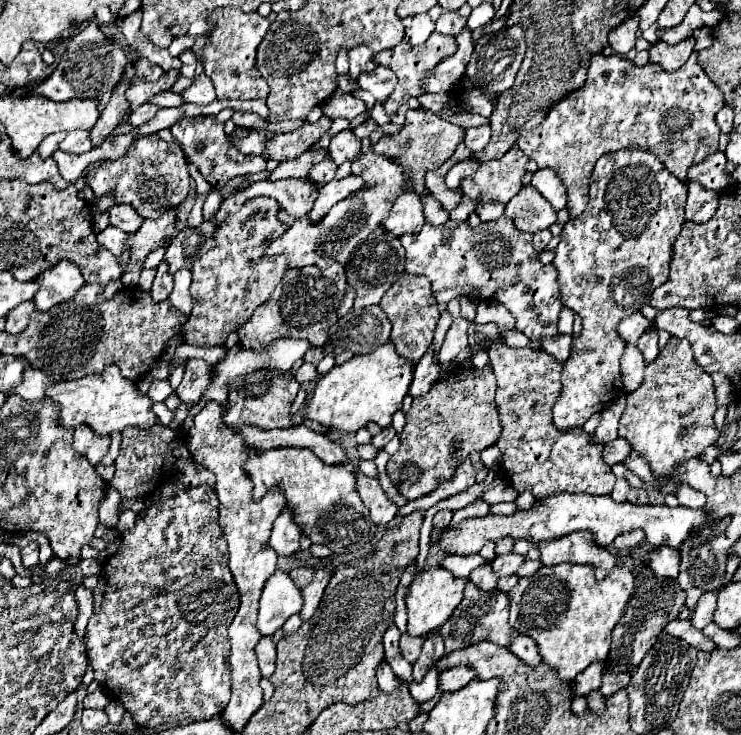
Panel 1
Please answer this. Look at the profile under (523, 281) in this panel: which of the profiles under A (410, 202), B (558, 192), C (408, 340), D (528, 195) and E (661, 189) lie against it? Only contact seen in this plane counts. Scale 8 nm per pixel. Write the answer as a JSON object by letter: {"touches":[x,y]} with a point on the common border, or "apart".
{"A":{"touches":[413,233]},"B":"apart","C":{"touches":[428,281]},"D":{"touches":[515,225]},"E":{"touches":[558,284]}}

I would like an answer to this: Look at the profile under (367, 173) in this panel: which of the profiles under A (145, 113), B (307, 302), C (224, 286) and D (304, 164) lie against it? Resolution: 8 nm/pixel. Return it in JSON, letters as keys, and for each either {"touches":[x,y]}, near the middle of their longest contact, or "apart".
{"A":"apart","B":{"touches":[317,266]},"C":{"touches":[277,254]},"D":"apart"}

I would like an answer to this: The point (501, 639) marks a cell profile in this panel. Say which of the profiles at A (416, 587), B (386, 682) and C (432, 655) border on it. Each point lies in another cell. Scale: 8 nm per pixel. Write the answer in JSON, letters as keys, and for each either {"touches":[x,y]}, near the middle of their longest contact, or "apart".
{"A":{"touches":[456,608]},"B":"apart","C":{"touches":[443,641]}}

